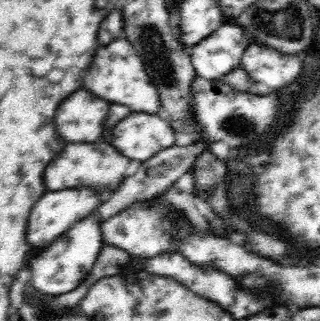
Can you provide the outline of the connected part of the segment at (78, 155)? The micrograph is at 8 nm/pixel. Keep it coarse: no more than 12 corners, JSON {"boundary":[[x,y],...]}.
{"boundary":[[104,139],[66,144],[46,192],[92,186],[107,198],[131,159]]}

